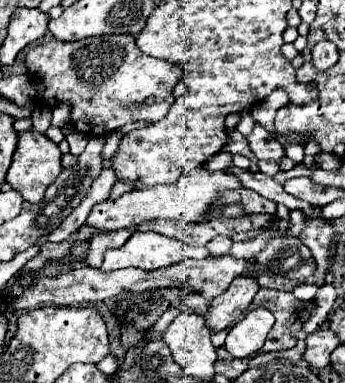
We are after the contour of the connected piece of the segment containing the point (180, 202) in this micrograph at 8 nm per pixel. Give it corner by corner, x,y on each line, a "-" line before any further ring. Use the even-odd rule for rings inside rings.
194,169
188,175
182,175
180,181
174,185
154,185
144,191
128,191
120,199
114,199
114,201
106,199
92,209
86,223
102,231
132,227
150,219
178,219
178,221
188,221
188,223
202,223
208,219
208,211
222,191
240,189
240,187
242,183
238,183
238,179
230,175
230,171
210,173
206,169

